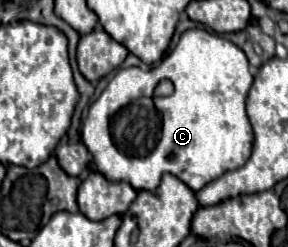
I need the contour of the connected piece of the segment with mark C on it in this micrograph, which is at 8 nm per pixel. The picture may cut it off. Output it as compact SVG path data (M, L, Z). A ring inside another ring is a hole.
M188 29L182 33L174 51L168 53L154 69L118 69L102 95L90 105L82 129L82 141L94 157L94 167L108 181L126 181L136 191L154 191L160 185L162 175L172 173L192 191L198 191L204 183L224 175L224 171L242 167L252 153L252 127L246 115L246 95L250 85L250 63L240 47L224 37L208 33L206 29ZM162 79L170 79L174 83L174 93L170 97L154 97L154 87ZM140 97L154 97L152 101L158 115L152 111L148 113L138 105L130 107Z

